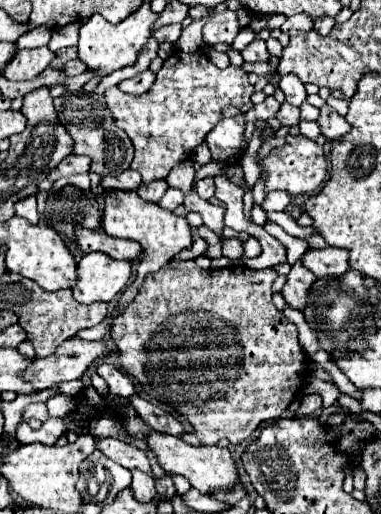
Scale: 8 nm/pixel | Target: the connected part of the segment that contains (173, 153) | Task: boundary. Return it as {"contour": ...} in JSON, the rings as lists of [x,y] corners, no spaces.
{"contour":[[[174,51],[156,73],[152,89],[140,97],[122,93],[118,87],[110,87],[104,93],[106,105],[118,123],[118,127],[132,139],[136,155],[132,169],[142,173],[144,183],[166,179],[172,167],[192,157],[194,149],[204,143],[206,135],[222,119],[222,107],[250,103],[254,85],[250,85],[246,71],[230,65],[218,69],[208,61],[206,53]]]}

